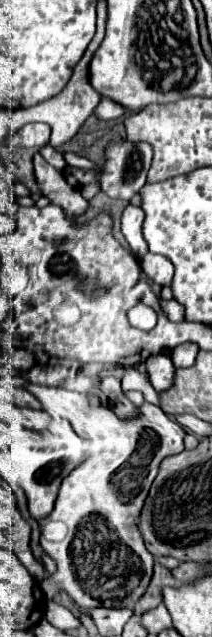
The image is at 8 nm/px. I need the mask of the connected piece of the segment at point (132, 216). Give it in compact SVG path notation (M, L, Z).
M127 206L125 212L123 212L123 218L121 218L121 230L123 230L123 236L125 240L129 242L131 246L131 252L141 258L143 254L147 254L147 242L143 238L143 210L137 208L137 206Z

